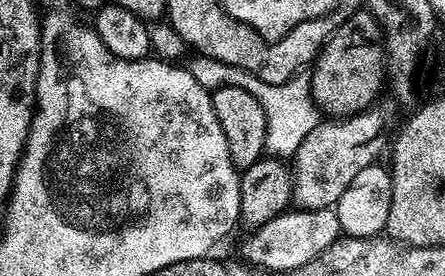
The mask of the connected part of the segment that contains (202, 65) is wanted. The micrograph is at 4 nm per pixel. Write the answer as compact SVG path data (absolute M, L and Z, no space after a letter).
M203 55L193 56L192 62L187 62L186 68L202 87L209 91L222 87L242 87L242 91L250 91L254 99L262 107L266 115L266 143L265 150L277 159L291 159L295 157L302 139L314 131L318 123L318 110L312 100L312 75L311 72L301 71L295 73L286 83L266 83L244 69L234 67L230 63L222 63L218 59L210 59Z

